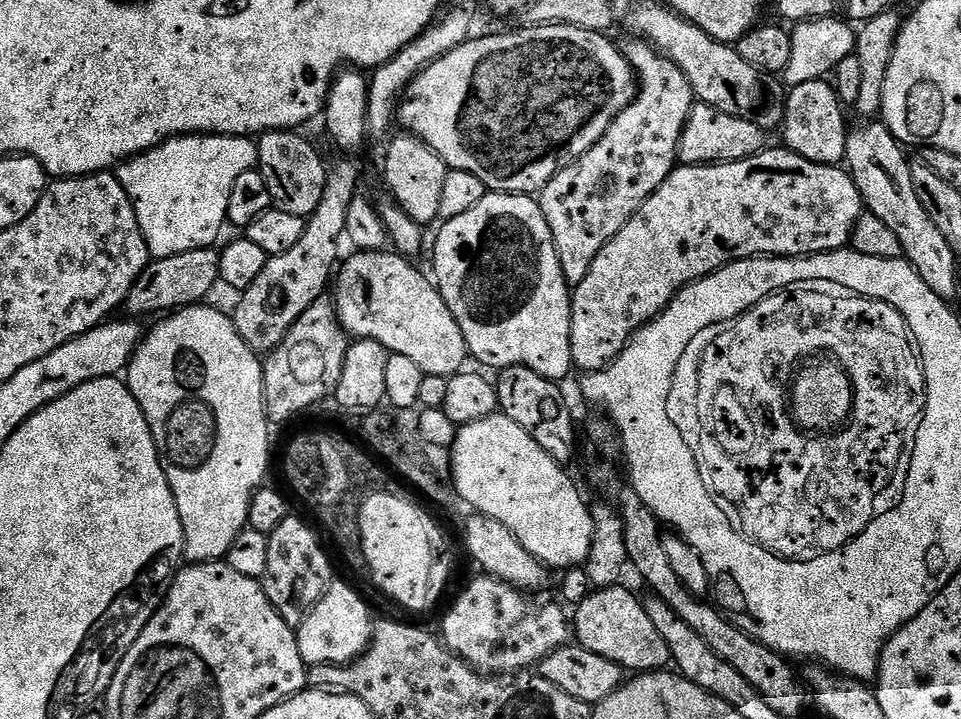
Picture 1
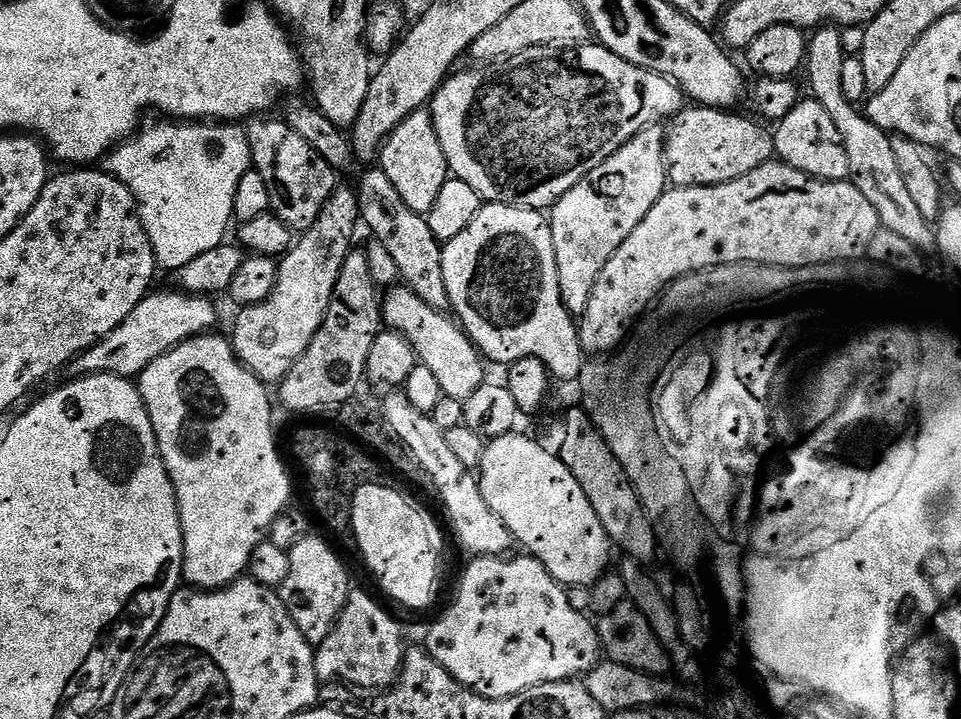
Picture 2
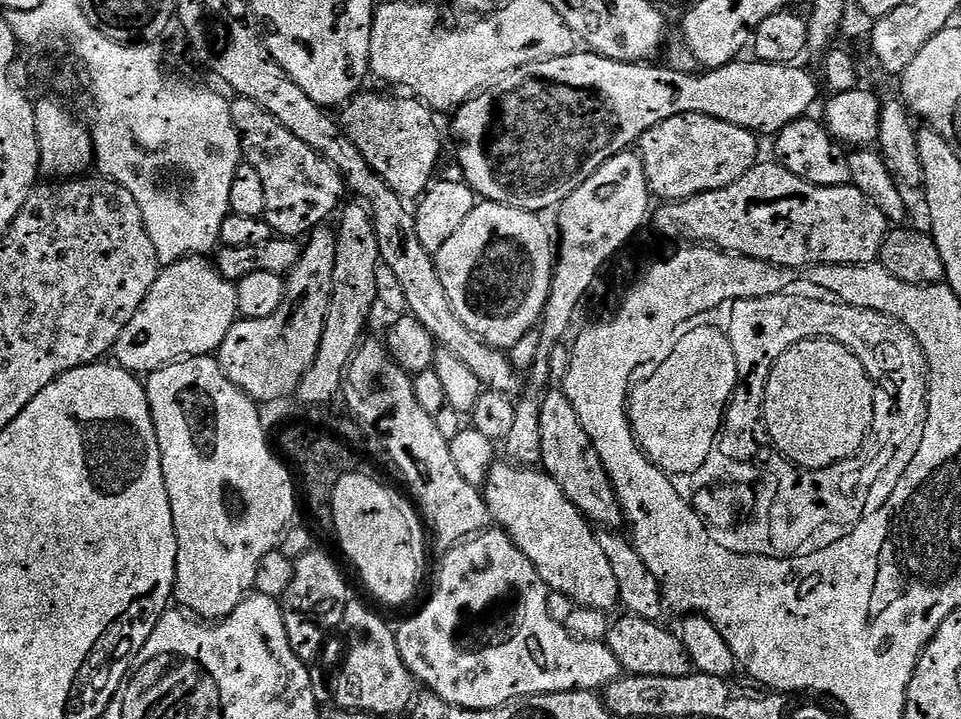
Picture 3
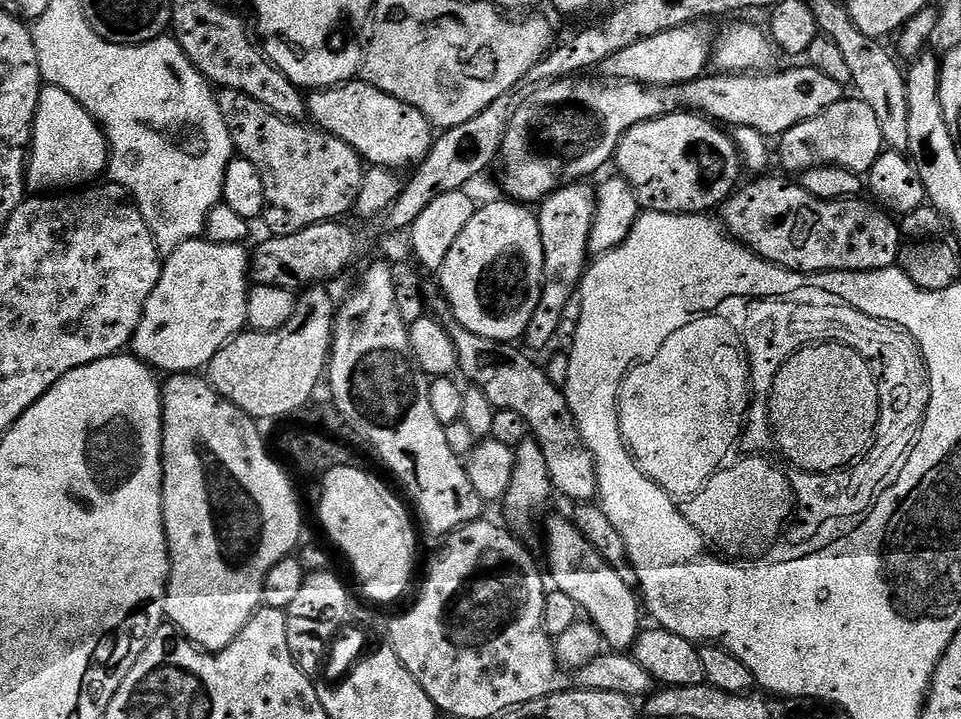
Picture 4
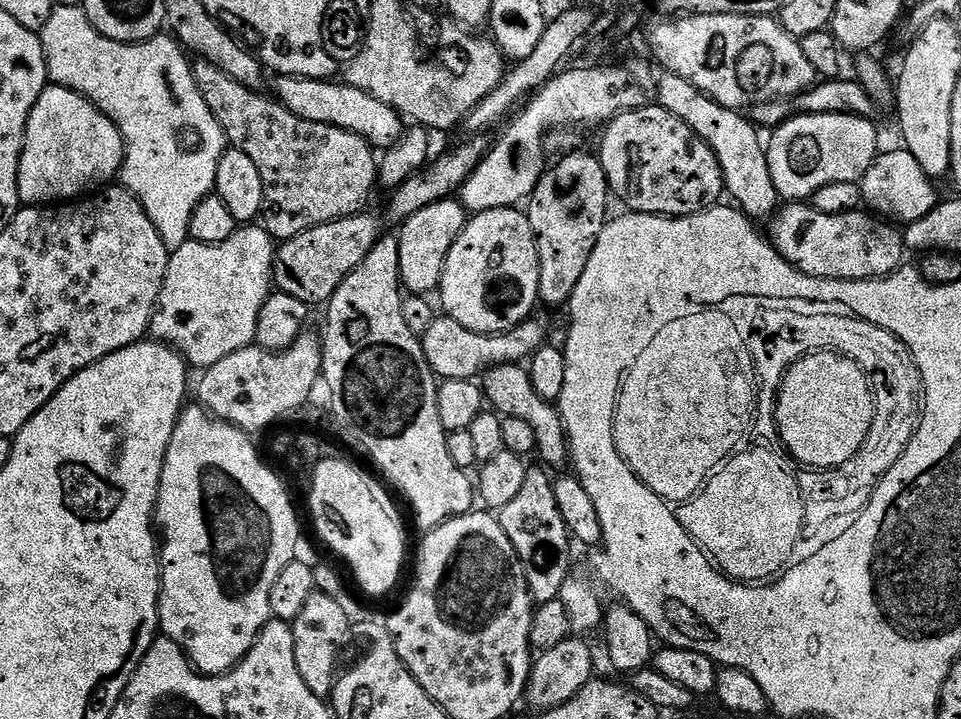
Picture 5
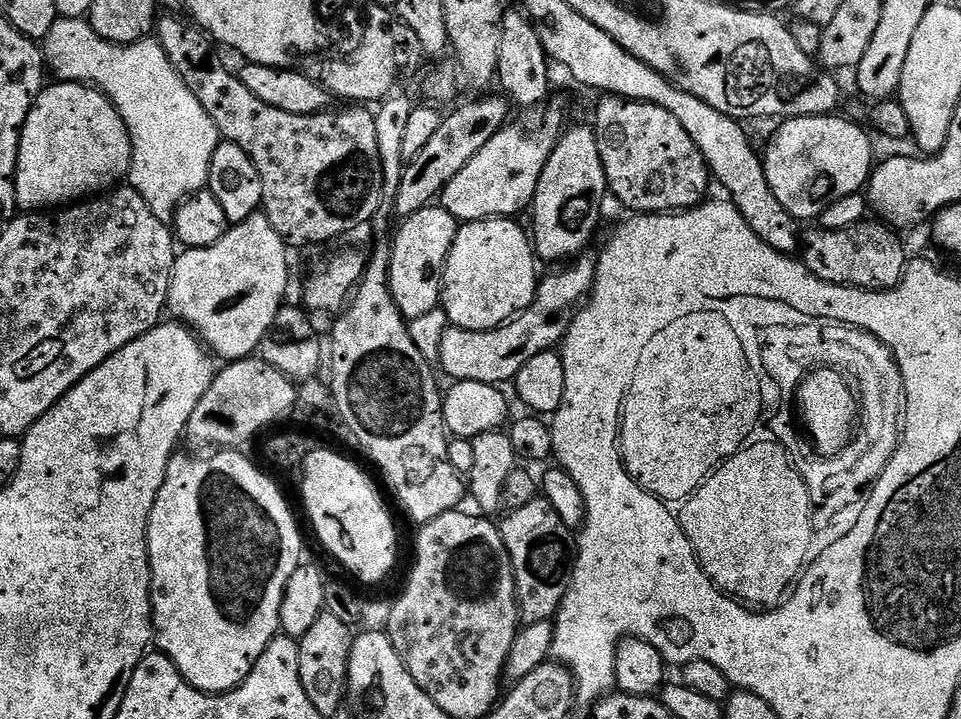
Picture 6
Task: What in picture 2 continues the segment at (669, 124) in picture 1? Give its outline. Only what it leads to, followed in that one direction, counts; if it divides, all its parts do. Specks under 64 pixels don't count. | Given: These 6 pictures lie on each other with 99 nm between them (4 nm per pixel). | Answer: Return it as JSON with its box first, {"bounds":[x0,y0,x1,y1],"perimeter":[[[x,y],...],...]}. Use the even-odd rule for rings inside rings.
{"bounds":[550,126,666,313],"perimeter":[[[656,126],[643,128],[638,135],[609,151],[599,163],[589,167],[584,177],[570,186],[550,209],[558,286],[569,313],[583,312],[602,266],[606,266],[614,250],[622,246],[622,242],[634,232],[634,226],[650,214],[650,206],[654,206],[666,191],[664,132],[658,129]]]}

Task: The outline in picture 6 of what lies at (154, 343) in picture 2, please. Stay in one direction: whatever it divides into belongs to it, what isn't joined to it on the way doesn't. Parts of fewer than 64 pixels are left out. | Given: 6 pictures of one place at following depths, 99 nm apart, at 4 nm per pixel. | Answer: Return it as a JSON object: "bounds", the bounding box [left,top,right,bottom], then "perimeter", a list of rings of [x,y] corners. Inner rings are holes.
{"bounds":[167,214,288,361],"perimeter":[[[263,214],[246,218],[246,222],[231,225],[228,233],[218,242],[214,242],[214,246],[184,248],[177,255],[172,267],[167,311],[173,312],[176,315],[173,317],[179,323],[191,328],[217,357],[221,356],[221,361],[249,359],[259,349],[264,335],[272,329],[274,318],[281,308],[285,307],[284,295],[288,292],[288,255],[288,245]]]}

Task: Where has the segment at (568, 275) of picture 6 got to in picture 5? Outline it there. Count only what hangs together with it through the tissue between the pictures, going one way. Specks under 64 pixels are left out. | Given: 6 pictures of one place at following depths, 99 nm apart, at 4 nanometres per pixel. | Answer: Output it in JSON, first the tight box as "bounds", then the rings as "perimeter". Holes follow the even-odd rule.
{"bounds":[422,314,549,380],"perimeter":[[[440,314],[430,322],[429,328],[422,335],[426,362],[430,362],[432,373],[440,380],[476,380],[490,368],[503,364],[520,364],[532,358],[549,343],[548,324],[544,320],[529,318],[517,328],[508,332],[494,332],[484,336],[474,330],[466,330],[462,322],[454,322],[446,314]]]}

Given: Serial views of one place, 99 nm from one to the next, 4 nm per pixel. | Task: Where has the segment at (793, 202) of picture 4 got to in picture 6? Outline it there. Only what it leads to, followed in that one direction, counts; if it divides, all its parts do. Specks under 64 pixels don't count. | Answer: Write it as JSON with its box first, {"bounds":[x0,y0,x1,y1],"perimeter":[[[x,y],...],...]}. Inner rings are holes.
{"bounds":[802,218,910,292],"perimeter":[[[866,218],[846,230],[815,231],[803,237],[802,262],[818,278],[847,288],[885,292],[898,286],[898,282],[904,277],[904,269],[908,267],[910,259],[909,253],[904,253],[904,244],[899,240],[901,237],[879,219]]]}

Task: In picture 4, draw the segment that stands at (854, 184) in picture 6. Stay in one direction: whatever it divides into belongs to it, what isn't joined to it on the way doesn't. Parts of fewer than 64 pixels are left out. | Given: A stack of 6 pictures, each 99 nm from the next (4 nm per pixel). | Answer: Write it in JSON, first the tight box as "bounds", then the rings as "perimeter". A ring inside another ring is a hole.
{"bounds":[778,96,886,176],"perimeter":[[[856,96],[840,100],[818,118],[808,119],[792,127],[784,132],[778,144],[783,166],[795,174],[829,166],[846,169],[859,176],[870,171],[886,146],[874,110]]]}

